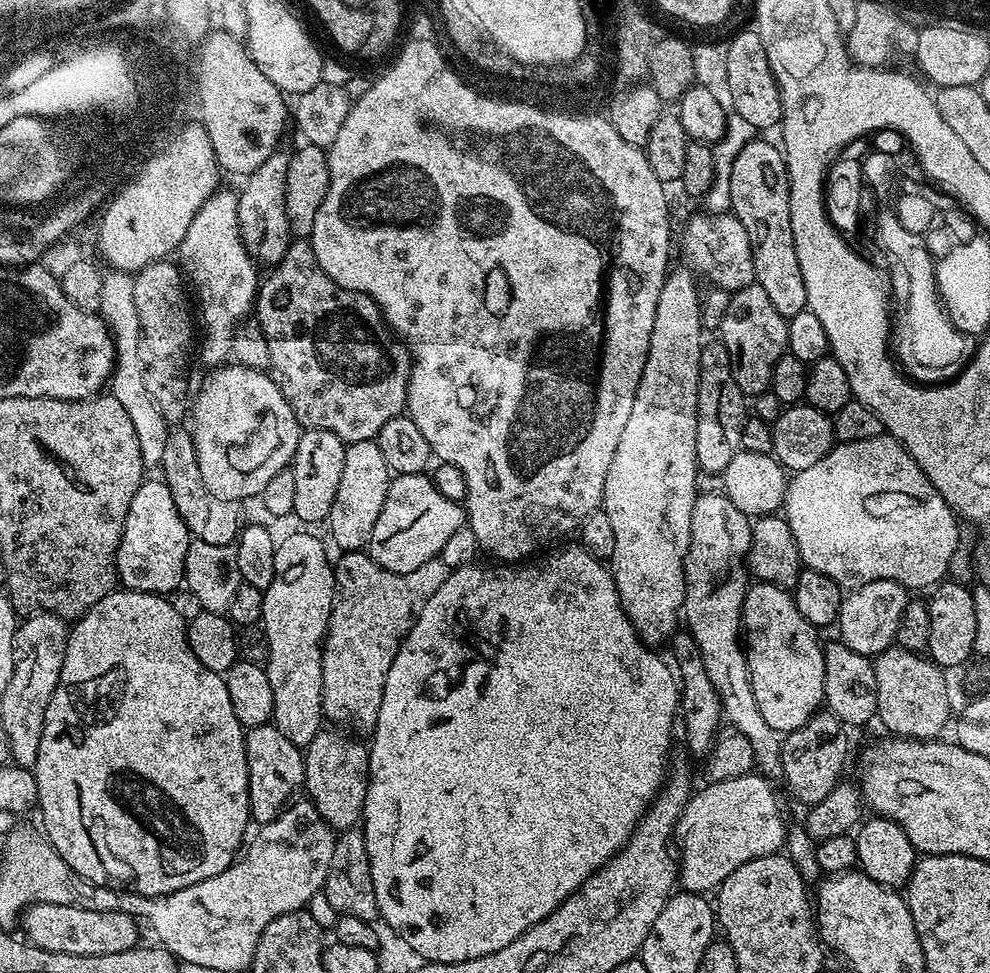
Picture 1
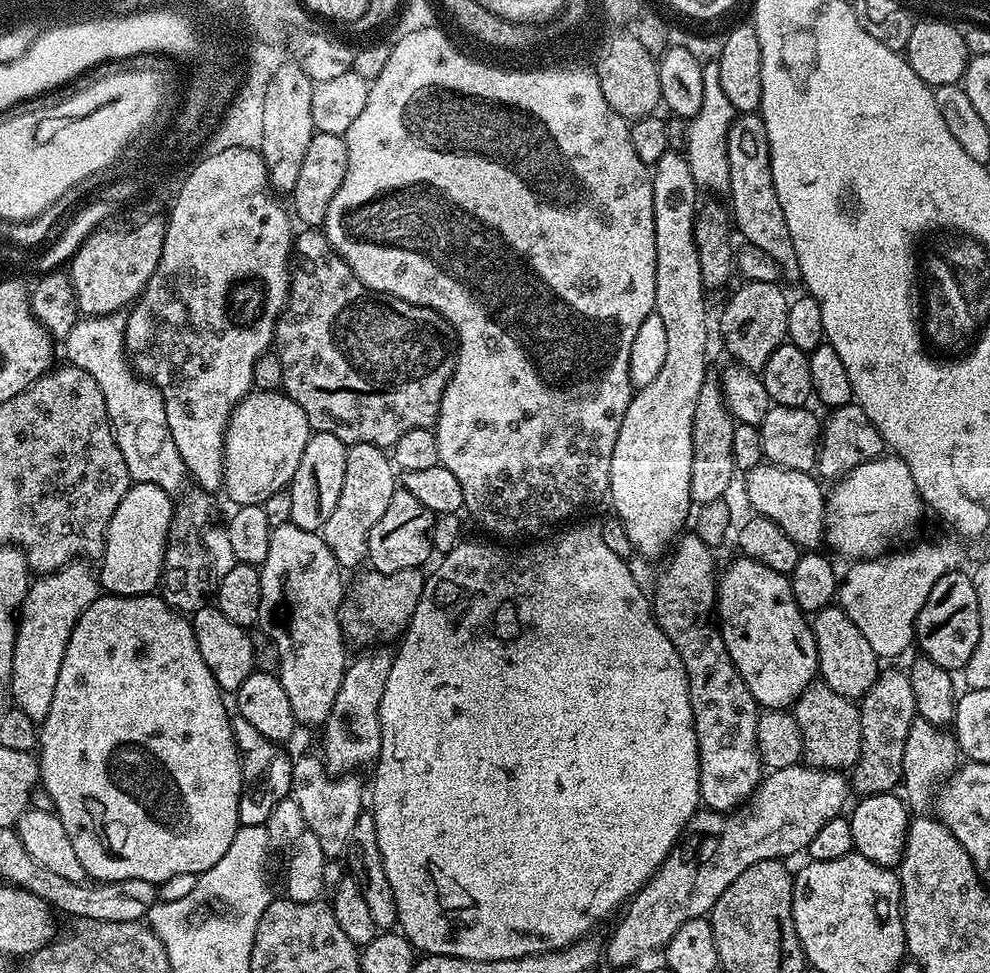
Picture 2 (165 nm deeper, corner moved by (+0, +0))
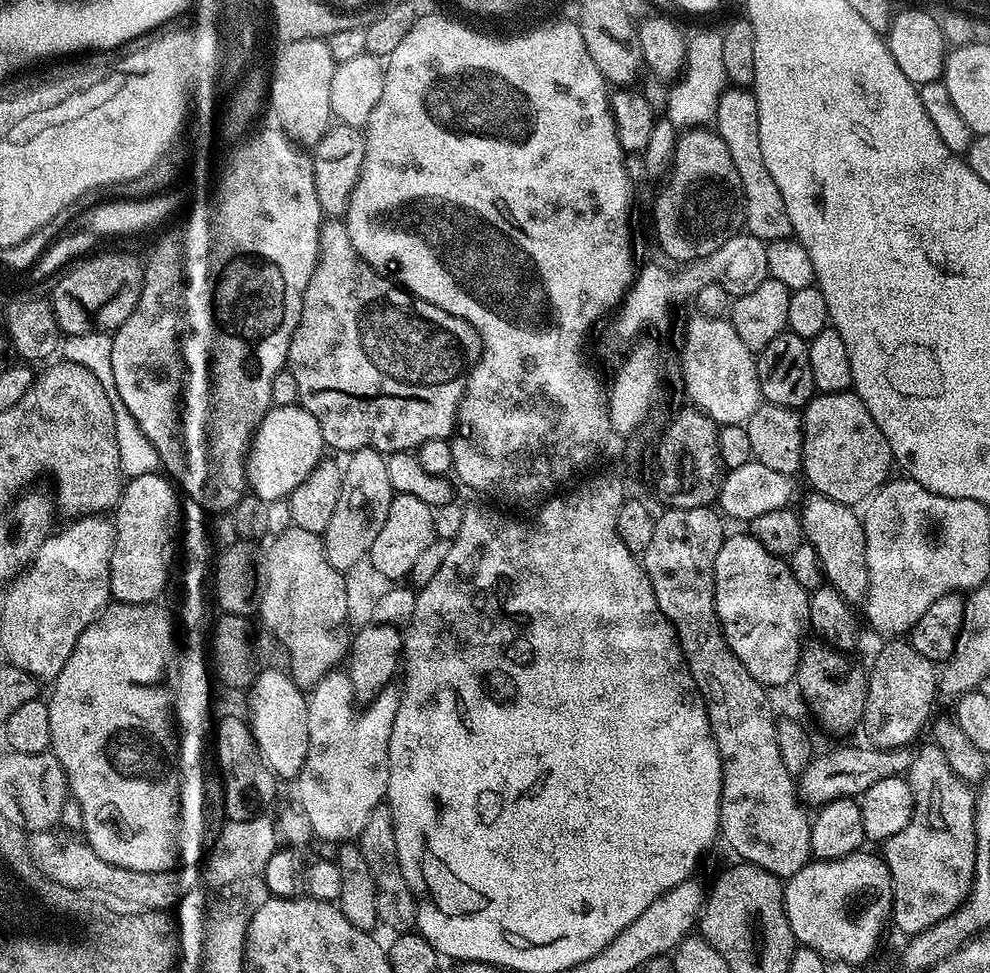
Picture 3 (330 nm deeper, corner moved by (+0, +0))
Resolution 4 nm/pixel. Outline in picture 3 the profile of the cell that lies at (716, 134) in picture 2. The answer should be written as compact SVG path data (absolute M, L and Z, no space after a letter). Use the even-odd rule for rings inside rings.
M702 32L689 37L684 70L669 89L666 118L677 128L703 127L716 116L718 98L727 87L728 75L723 65L722 34ZM712 51L712 54L711 54Z

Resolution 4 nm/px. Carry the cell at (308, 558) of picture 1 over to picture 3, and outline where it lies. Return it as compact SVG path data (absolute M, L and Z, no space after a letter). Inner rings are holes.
M293 526L271 537L270 543L264 561L266 590L258 620L290 650L290 675L301 688L308 690L326 673L339 669L350 652L345 573L330 566L319 532Z

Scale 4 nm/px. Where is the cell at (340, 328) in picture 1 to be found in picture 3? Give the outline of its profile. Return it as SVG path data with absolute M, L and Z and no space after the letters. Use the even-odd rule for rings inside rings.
M330 218L325 221L323 227L320 228L320 261L316 264L316 270L310 278L310 286L306 286L302 318L294 330L294 338L290 340L286 370L294 374L300 407L314 414L314 418L318 418L322 438L329 449L337 448L338 451L344 452L343 454L351 454L363 448L373 448L387 454L415 450L427 440L448 440L456 431L460 415L460 401L464 398L464 391L468 389L469 373L480 361L480 354L483 351L484 347L478 330L470 326L470 322L462 318L454 318L454 314L446 314L446 310L438 310L438 306L413 296L405 288L400 287L395 280L374 270L370 262L366 262L362 254L354 248L347 223L340 218Z

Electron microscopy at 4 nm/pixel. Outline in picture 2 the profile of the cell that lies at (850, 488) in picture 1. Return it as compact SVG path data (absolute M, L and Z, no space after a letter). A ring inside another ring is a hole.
M885 454L878 459L871 460L870 462L863 463L862 466L855 467L854 470L847 473L833 485L834 490L827 495L825 501L825 535L830 537L830 544L837 548L844 556L849 556L849 561L859 562L861 560L869 559L873 556L881 555L889 547L887 546L891 540L896 540L900 535L906 533L908 530L912 529L920 520L922 516L922 510L924 511L924 503L917 492L917 486L914 484L914 478L910 475L909 467L906 466L901 459L899 459L895 454Z

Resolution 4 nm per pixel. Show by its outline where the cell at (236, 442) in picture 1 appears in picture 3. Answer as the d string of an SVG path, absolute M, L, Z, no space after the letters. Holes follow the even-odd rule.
M299 403L269 408L248 449L248 488L251 495L266 501L287 498L312 476L325 456L326 445L314 414L300 407Z

